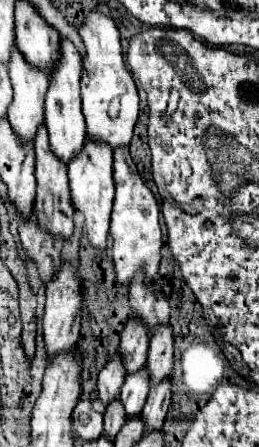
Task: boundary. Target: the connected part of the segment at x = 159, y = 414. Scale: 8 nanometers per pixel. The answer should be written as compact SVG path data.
M171 377L163 379L159 387L151 387L147 395L147 403L143 407L145 429L161 429L169 403L171 403Z

